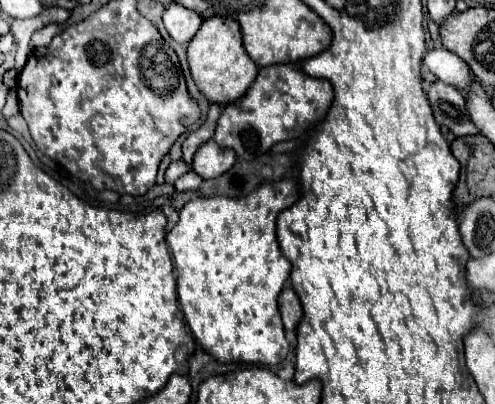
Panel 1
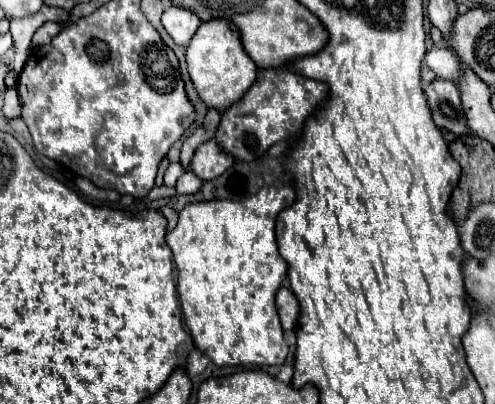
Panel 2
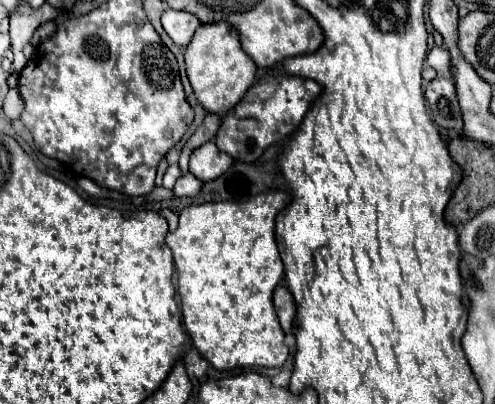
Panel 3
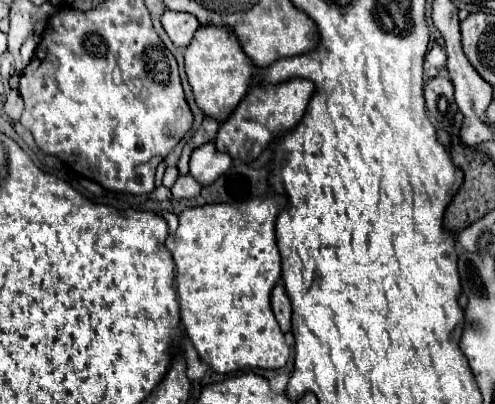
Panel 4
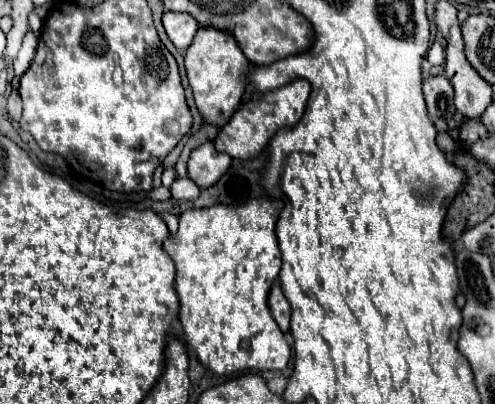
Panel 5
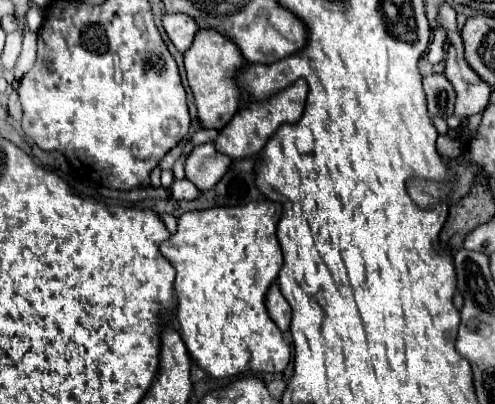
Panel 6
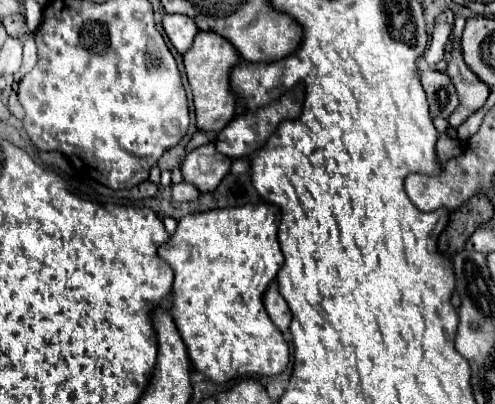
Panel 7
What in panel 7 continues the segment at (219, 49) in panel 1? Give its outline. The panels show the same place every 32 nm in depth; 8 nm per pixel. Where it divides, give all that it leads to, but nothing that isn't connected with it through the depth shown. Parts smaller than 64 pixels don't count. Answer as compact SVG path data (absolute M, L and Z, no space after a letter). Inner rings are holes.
M198 32L192 48L184 54L186 76L194 94L196 124L200 130L220 132L236 114L236 96L230 86L230 72L240 62L236 48L216 32Z

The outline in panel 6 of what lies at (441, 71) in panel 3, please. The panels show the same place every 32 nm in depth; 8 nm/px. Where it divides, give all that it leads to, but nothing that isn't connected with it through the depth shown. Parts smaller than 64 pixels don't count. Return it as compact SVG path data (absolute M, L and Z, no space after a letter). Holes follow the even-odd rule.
M436 28L434 40L432 40L432 44L428 48L428 56L426 56L426 60L430 64L440 64L444 60L444 42L446 42L446 34L442 32L442 28Z

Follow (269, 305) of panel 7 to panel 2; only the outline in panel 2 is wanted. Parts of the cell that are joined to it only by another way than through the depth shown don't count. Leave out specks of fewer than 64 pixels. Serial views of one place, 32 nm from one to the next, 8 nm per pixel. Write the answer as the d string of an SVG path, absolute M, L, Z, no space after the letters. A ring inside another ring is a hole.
M282 286L278 290L276 306L278 306L280 320L282 320L282 328L284 330L292 330L298 318L296 318L296 296L294 296L294 292L288 286Z

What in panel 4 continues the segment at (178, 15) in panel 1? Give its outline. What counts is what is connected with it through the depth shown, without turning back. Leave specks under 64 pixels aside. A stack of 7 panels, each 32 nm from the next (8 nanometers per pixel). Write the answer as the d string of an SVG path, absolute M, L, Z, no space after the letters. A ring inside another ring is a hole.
M166 10L166 12L162 14L162 26L164 26L166 34L170 36L170 40L172 40L176 46L186 48L186 46L190 44L190 40L194 38L194 32L198 30L200 22L198 22L196 16L192 16L192 14Z

